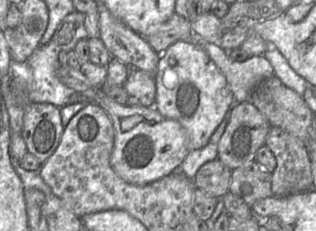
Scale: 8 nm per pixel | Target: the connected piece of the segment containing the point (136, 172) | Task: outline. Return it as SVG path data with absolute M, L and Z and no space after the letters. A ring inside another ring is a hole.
M101 89L105 96L100 96L98 99L94 99L93 102L97 103L101 107L103 107L108 114L110 115L113 126L114 126L114 131L115 131L115 139L114 139L114 147L112 150L112 155L111 155L111 164L115 172L127 183L132 184L132 185L145 185L149 184L151 182L154 182L162 177L165 177L167 175L170 175L176 170L179 170L181 163L184 161L184 159L187 157L187 155L190 153L189 149L189 138L188 134L185 130L185 128L177 121L171 118L167 118L163 116L155 106L132 106L132 105L121 105L109 97L107 97L105 91Z

